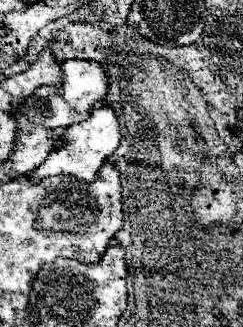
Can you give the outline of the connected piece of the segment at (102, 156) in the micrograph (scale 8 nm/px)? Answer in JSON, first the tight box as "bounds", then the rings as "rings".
{"bounds":[29,106,121,182],"rings":[[[109,106],[95,108],[91,112],[89,120],[79,122],[75,126],[69,126],[67,130],[63,130],[63,134],[67,134],[63,138],[63,146],[59,150],[53,150],[49,154],[49,158],[43,162],[43,166],[39,166],[37,170],[33,170],[29,174],[31,180],[41,180],[45,176],[55,176],[55,174],[71,174],[71,176],[77,176],[81,180],[91,182],[97,176],[103,162],[119,148],[119,142],[121,142],[121,130],[119,130],[117,114]]]}

